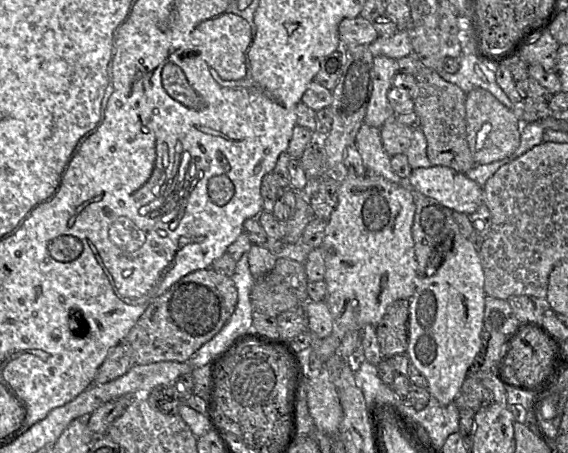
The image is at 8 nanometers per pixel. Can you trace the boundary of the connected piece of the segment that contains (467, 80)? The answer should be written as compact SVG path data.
M471 50L469 54L462 54L459 58L459 69L451 74L444 71L438 71L440 76L458 87L466 94L475 88L482 88L489 91L505 107L518 110L505 92L496 82L495 67L479 59L475 52Z

